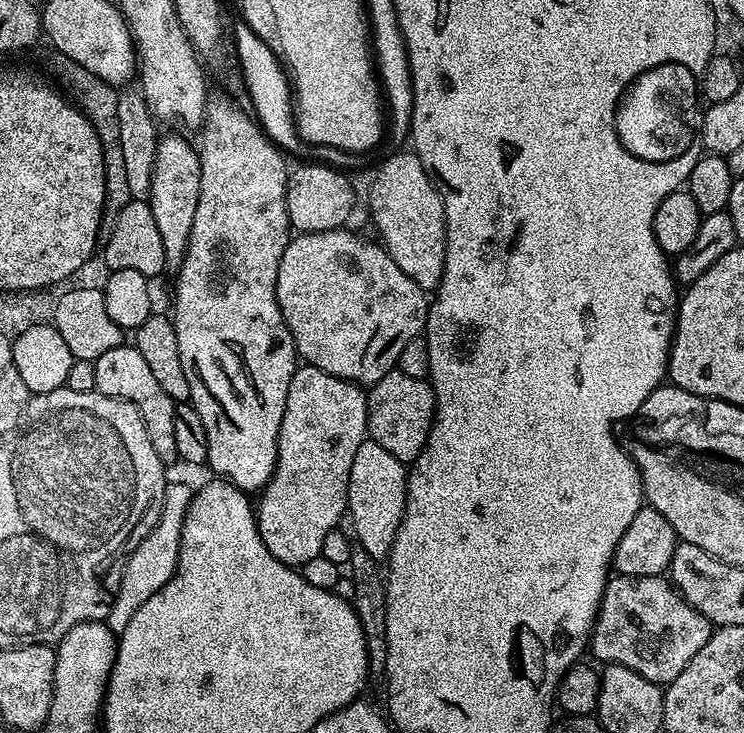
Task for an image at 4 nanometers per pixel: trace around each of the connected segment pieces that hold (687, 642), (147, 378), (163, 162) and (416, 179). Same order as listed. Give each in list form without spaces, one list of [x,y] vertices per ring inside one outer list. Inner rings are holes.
[[[616,574],[604,588],[592,627],[590,652],[605,665],[621,664],[642,678],[650,678],[650,682],[666,686],[686,670],[686,662],[706,646],[713,631],[714,625],[685,602],[671,579]]]
[[[125,342],[114,350],[106,350],[106,354],[102,354],[102,358],[98,358],[94,363],[96,391],[103,396],[113,396],[133,404],[146,426],[146,434],[150,434],[150,446],[154,446],[154,454],[158,454],[158,458],[166,466],[177,463],[174,446],[174,410],[177,401],[172,400],[170,394],[165,394],[162,390],[162,385],[154,379],[154,373],[142,359],[142,354],[138,354],[138,350],[131,343]]]
[[[161,135],[157,139],[152,181],[146,199],[150,210],[154,210],[154,222],[162,234],[165,265],[169,269],[179,269],[184,260],[190,240],[190,226],[194,224],[194,209],[198,206],[201,178],[199,151],[193,145],[192,148],[188,145],[186,137]]]
[[[396,150],[389,160],[384,160],[380,164],[380,169],[376,172],[376,177],[372,180],[372,189],[368,192],[368,212],[372,215],[372,220],[376,223],[376,228],[380,231],[379,243],[388,251],[390,258],[398,262],[399,268],[409,278],[414,278],[418,286],[425,290],[434,290],[440,284],[442,270],[446,262],[446,218],[444,217],[444,207],[442,198],[430,182],[422,162],[411,150]]]

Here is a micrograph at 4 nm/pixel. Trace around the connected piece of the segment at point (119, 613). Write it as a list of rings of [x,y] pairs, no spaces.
[[[169,483],[164,490],[164,501],[158,522],[146,538],[128,556],[124,564],[124,573],[120,579],[120,588],[116,591],[116,600],[112,603],[112,609],[106,621],[113,633],[123,632],[124,627],[134,618],[134,610],[142,606],[155,594],[170,578],[176,575],[176,563],[180,557],[180,539],[182,538],[182,526],[184,525],[184,515],[190,506],[194,495],[193,485]]]

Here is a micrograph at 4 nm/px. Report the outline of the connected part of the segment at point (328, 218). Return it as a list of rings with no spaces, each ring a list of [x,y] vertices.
[[[323,162],[293,167],[286,186],[286,210],[288,223],[297,233],[325,232],[345,227],[356,204],[356,192],[339,167]]]

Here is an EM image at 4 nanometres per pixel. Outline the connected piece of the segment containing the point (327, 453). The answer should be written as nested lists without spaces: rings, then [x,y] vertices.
[[[304,364],[297,367],[294,378],[290,378],[290,390],[286,394],[286,410],[282,414],[282,426],[278,434],[278,458],[276,459],[276,469],[270,479],[268,485],[258,496],[258,507],[255,509],[256,525],[260,531],[262,542],[266,546],[266,550],[270,550],[270,554],[274,554],[274,558],[278,558],[278,562],[283,564],[291,564],[293,566],[301,566],[300,564],[308,564],[311,560],[319,561],[321,559],[320,551],[322,550],[322,542],[326,538],[326,534],[337,531],[341,527],[340,519],[345,519],[348,511],[348,479],[350,478],[350,466],[354,466],[354,454],[358,454],[358,446],[362,446],[368,436],[368,397],[365,389],[359,384],[354,384],[350,380],[343,380],[334,374],[326,374],[326,370],[318,370],[313,364]]]

